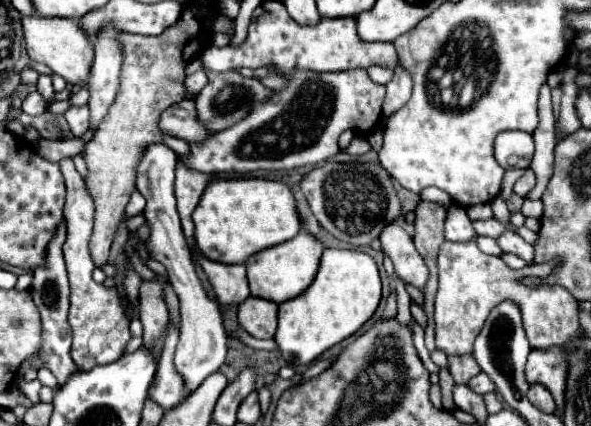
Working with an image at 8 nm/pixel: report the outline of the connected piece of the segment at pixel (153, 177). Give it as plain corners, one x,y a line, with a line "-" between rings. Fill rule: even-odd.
151,143
139,165
137,165
137,191
147,199
145,219
151,227
149,249
153,259
161,261
169,271
169,283
173,285
181,303
181,337
175,351
175,371
185,381
189,393
193,393
211,373
219,371
227,355
227,335
221,321
219,305
207,295
201,279
197,277
195,263
191,259
191,249
187,247
177,207
175,207
175,153
163,143

